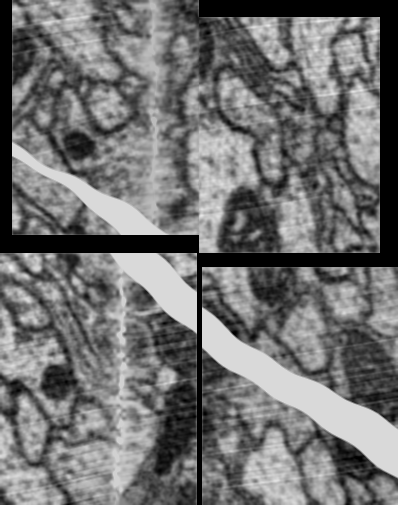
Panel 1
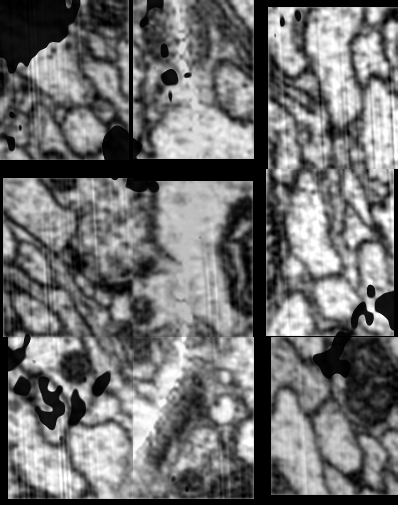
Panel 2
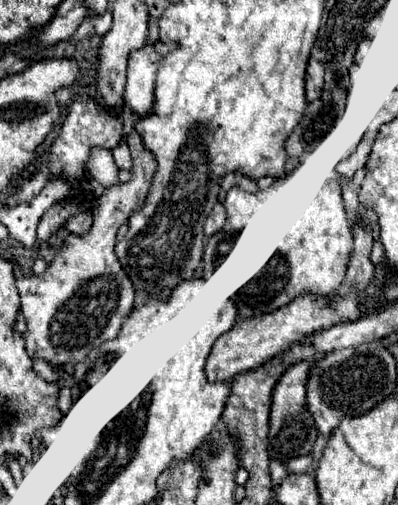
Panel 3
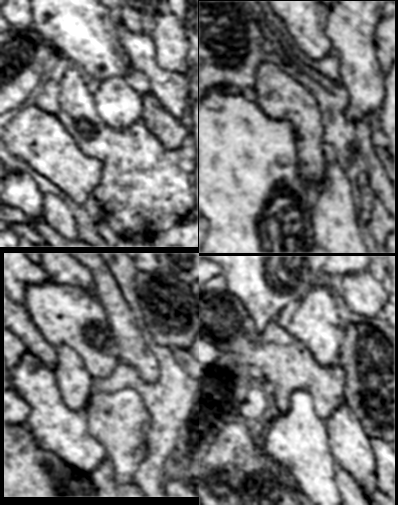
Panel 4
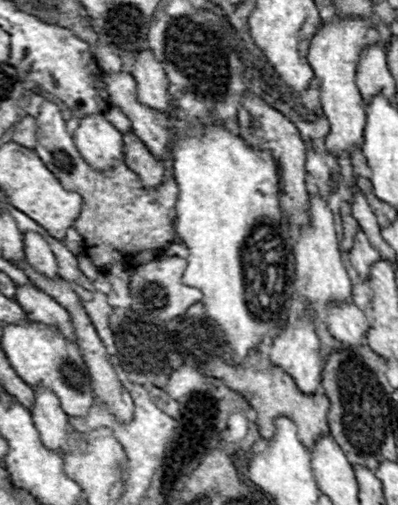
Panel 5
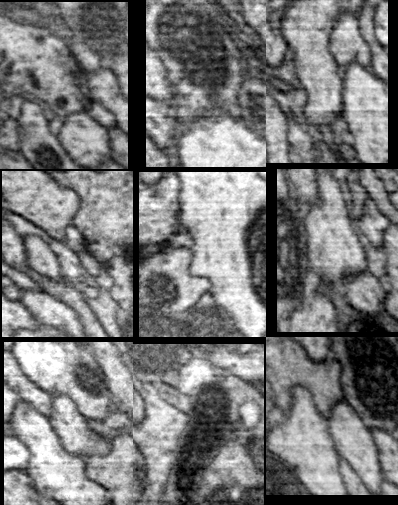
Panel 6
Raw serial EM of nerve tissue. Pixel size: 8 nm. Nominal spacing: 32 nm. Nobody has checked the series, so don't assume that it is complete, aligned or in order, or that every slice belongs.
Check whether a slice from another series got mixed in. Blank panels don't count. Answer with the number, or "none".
3

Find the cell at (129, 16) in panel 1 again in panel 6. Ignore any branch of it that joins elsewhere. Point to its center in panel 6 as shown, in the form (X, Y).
(88, 60)

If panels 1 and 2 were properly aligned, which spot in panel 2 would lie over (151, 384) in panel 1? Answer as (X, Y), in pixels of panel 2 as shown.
(151, 381)

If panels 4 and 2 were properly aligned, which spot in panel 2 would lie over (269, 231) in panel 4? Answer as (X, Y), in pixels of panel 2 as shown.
(234, 257)

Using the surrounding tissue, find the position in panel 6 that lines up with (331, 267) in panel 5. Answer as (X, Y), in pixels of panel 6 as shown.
(342, 236)

